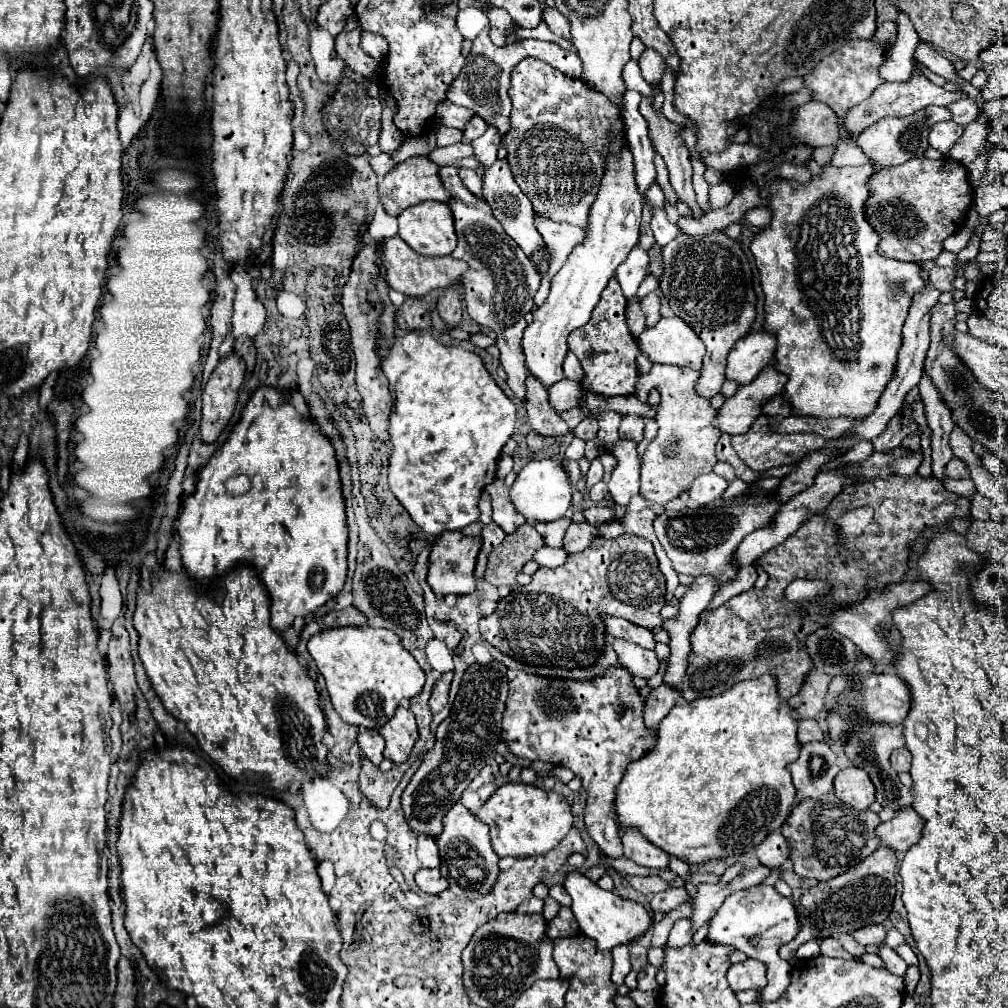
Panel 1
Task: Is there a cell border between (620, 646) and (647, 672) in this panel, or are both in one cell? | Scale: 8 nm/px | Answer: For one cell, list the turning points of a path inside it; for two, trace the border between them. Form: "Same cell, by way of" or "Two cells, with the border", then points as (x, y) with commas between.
Same cell, by way of (634, 659)

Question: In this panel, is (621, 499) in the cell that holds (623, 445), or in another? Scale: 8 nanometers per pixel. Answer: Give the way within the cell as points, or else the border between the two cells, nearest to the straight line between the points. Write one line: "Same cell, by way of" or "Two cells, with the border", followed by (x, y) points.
Same cell, by way of (626, 471)

